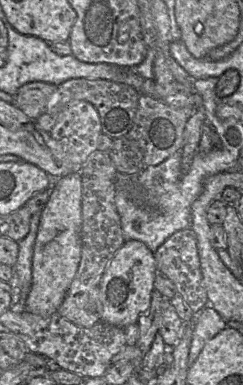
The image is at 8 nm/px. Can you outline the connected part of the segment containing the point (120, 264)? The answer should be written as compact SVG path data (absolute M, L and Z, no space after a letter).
M140 240L125 241L111 260L102 279L102 321L121 328L137 323L139 317L150 308L157 274L155 253Z

